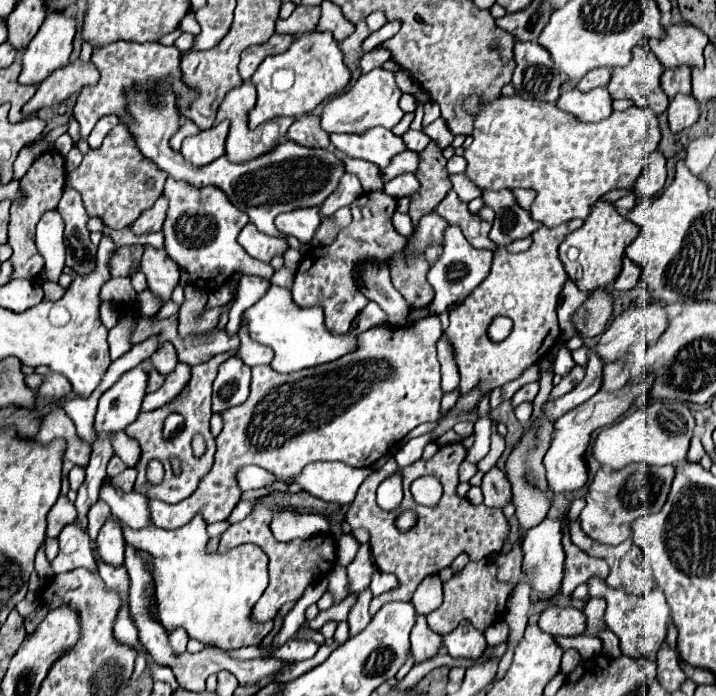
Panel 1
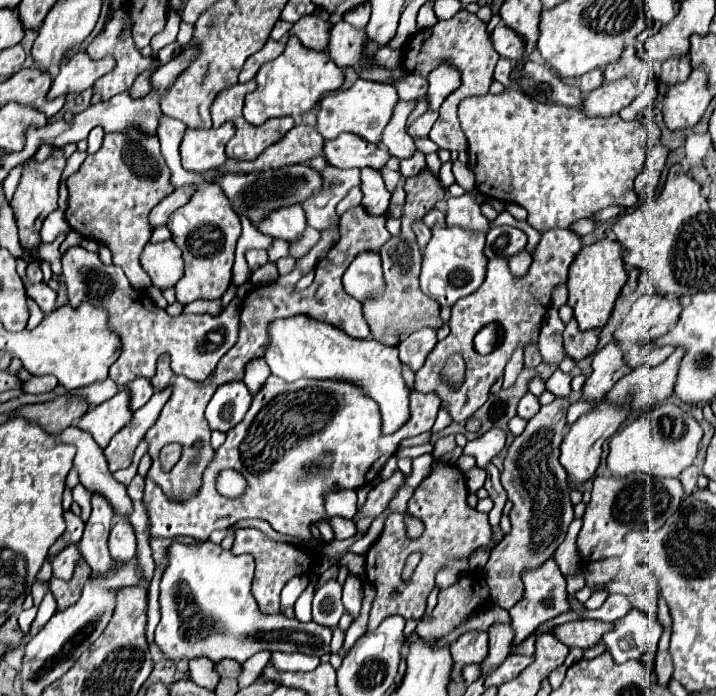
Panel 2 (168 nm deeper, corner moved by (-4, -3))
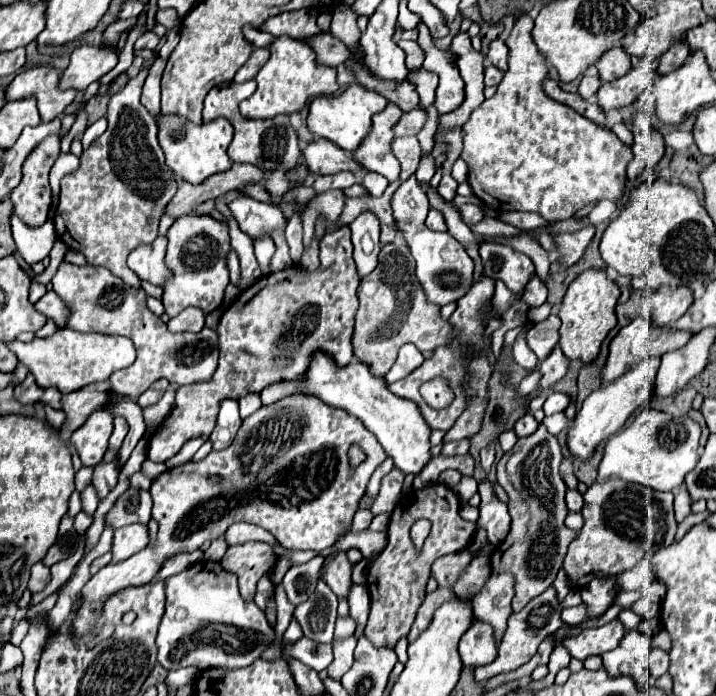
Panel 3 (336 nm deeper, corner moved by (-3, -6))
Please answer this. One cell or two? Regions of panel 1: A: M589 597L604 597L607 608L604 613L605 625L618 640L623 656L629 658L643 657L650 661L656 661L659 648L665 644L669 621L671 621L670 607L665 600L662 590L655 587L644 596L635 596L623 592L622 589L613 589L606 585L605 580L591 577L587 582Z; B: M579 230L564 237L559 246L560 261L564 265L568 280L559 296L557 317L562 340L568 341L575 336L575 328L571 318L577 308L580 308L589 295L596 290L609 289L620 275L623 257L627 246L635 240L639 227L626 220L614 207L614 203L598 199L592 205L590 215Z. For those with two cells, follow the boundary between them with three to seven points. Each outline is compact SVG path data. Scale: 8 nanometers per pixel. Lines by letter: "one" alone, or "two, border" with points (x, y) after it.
A: one
B: two, border (568, 279), (582, 291), (586, 291), (589, 294)

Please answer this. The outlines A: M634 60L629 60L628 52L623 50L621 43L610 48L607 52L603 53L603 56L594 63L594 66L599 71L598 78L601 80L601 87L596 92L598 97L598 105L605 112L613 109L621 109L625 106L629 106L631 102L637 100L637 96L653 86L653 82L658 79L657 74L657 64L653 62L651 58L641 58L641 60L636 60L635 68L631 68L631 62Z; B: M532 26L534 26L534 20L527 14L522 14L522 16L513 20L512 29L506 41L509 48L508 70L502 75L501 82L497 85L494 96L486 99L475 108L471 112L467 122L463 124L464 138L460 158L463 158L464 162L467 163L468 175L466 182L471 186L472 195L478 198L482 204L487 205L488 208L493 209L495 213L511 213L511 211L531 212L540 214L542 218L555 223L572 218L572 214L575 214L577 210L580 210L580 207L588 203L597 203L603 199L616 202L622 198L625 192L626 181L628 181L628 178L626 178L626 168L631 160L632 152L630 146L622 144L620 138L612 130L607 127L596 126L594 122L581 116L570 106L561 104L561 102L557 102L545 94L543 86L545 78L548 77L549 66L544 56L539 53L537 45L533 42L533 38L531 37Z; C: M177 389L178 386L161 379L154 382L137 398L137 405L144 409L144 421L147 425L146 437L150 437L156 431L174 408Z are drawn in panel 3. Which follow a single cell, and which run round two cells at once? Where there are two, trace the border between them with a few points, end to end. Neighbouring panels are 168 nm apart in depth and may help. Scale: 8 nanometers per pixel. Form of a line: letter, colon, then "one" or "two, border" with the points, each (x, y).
A: two, border (631, 68), (619, 77), (601, 83)
B: one
C: two, border (171, 384), (154, 404), (144, 409)

